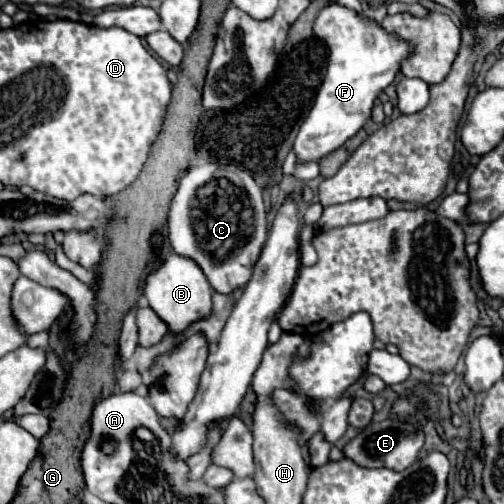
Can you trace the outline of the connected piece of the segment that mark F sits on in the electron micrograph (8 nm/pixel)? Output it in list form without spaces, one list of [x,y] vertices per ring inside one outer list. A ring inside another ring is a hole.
[[[330,3],[326,9],[322,9],[314,21],[314,33],[326,41],[330,57],[314,107],[310,109],[294,141],[298,163],[320,161],[356,135],[366,119],[370,119],[376,95],[394,81],[396,73],[400,71],[400,61],[408,57],[412,49],[406,41],[398,41],[376,23],[338,3]]]

